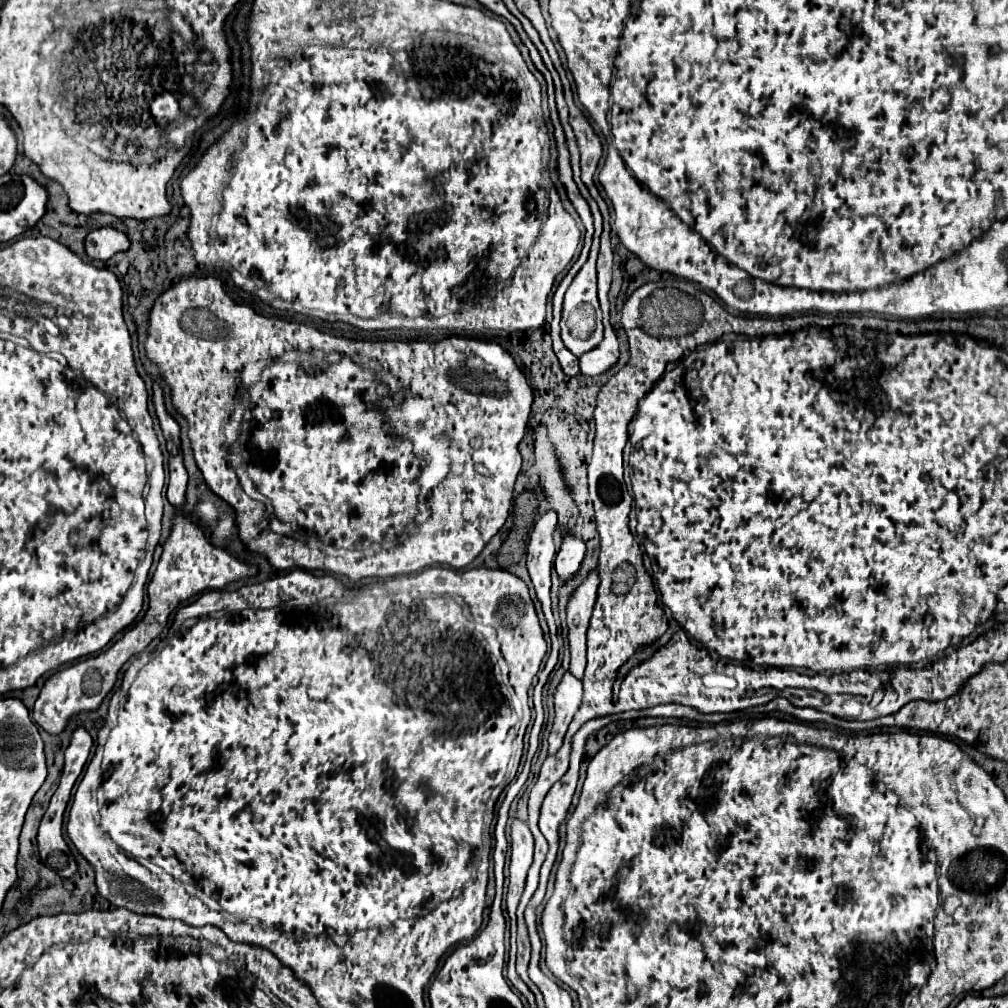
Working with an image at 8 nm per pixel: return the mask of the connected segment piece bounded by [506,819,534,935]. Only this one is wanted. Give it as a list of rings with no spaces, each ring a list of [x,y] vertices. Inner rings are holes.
[[[522,819],[512,821],[512,859],[510,859],[510,883],[508,883],[508,915],[512,923],[512,935],[516,931],[516,907],[524,891],[526,873],[532,865],[534,855],[534,837],[528,829],[528,823]]]

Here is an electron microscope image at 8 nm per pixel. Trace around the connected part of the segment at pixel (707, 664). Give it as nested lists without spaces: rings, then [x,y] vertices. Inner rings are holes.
[[[678,631],[648,661],[638,663],[626,673],[616,703],[622,711],[646,709],[662,703],[680,703],[704,713],[740,711],[740,705],[742,709],[748,707],[748,667],[714,661],[704,647],[694,645],[682,631]],[[716,673],[722,673],[725,679],[716,679]]]

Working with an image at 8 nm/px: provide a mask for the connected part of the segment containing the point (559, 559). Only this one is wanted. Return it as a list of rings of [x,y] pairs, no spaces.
[[[564,533],[562,535],[562,545],[560,545],[560,551],[556,555],[556,571],[562,579],[568,579],[572,577],[578,569],[580,569],[580,563],[584,559],[584,553],[586,553],[586,545],[580,537],[572,535],[572,533]]]

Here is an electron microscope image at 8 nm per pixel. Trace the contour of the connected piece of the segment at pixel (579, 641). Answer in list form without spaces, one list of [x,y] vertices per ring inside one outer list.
[[[598,569],[588,571],[586,579],[570,593],[566,613],[568,613],[568,645],[572,653],[570,671],[574,677],[582,679],[586,667],[586,629],[592,615],[598,589]]]

